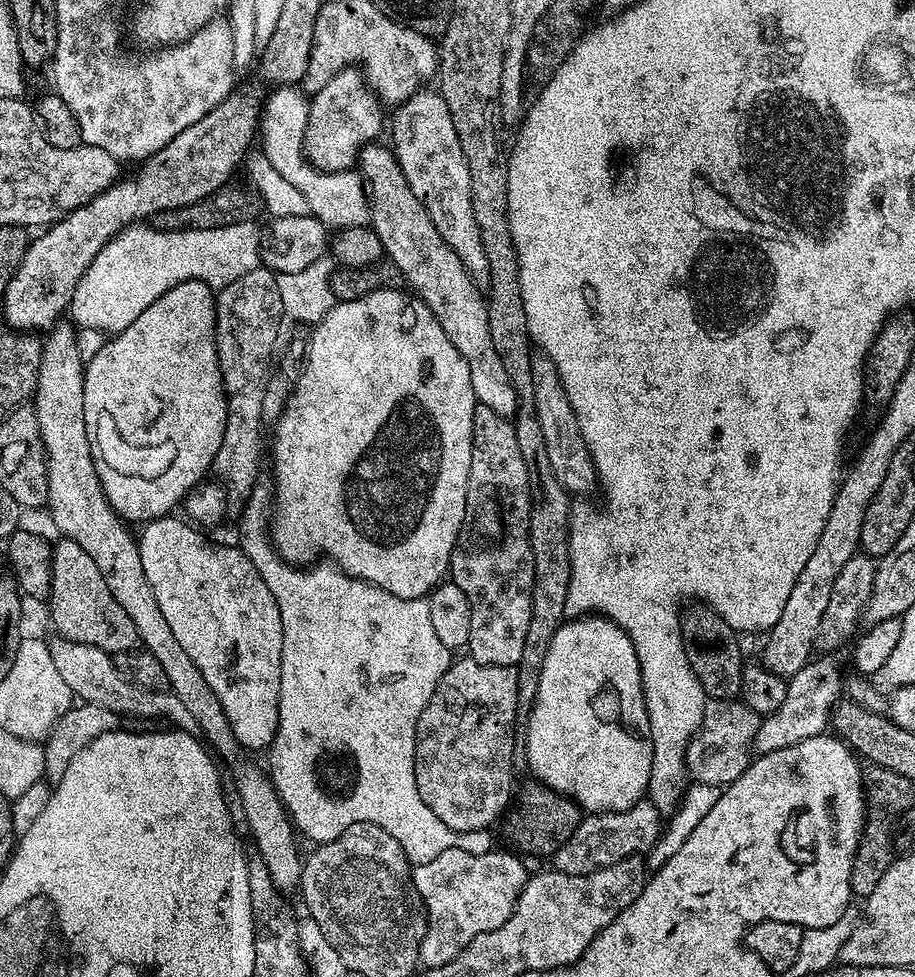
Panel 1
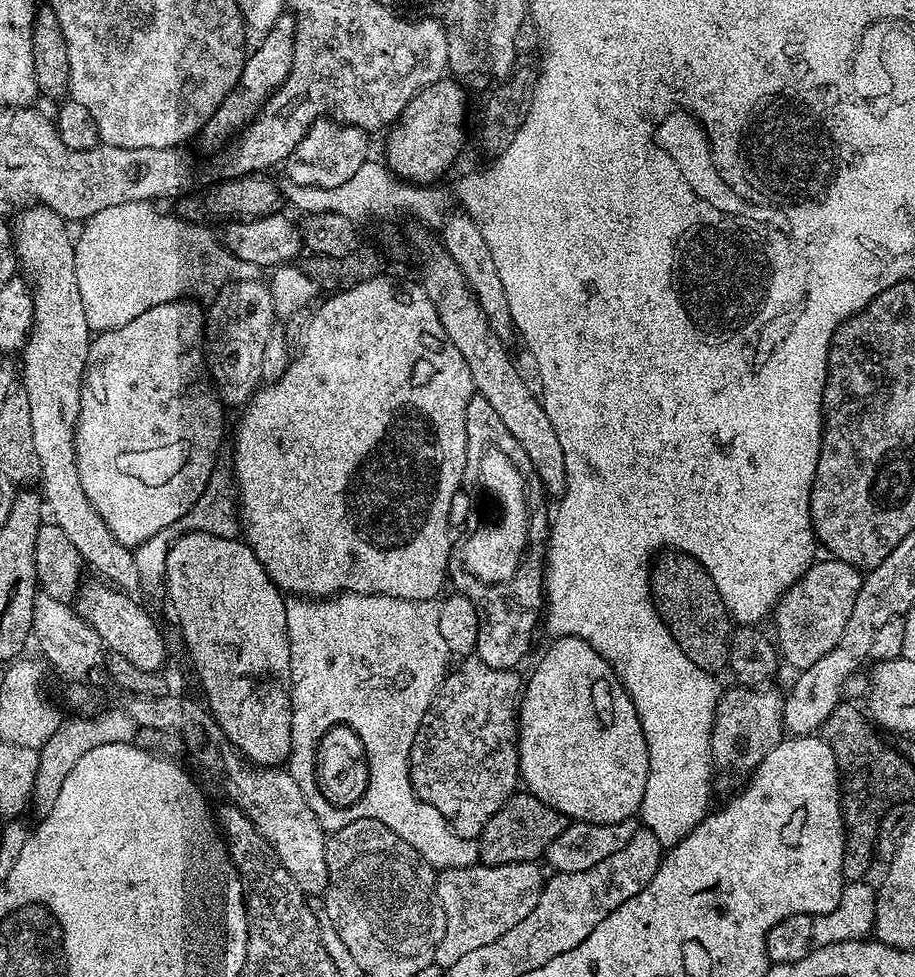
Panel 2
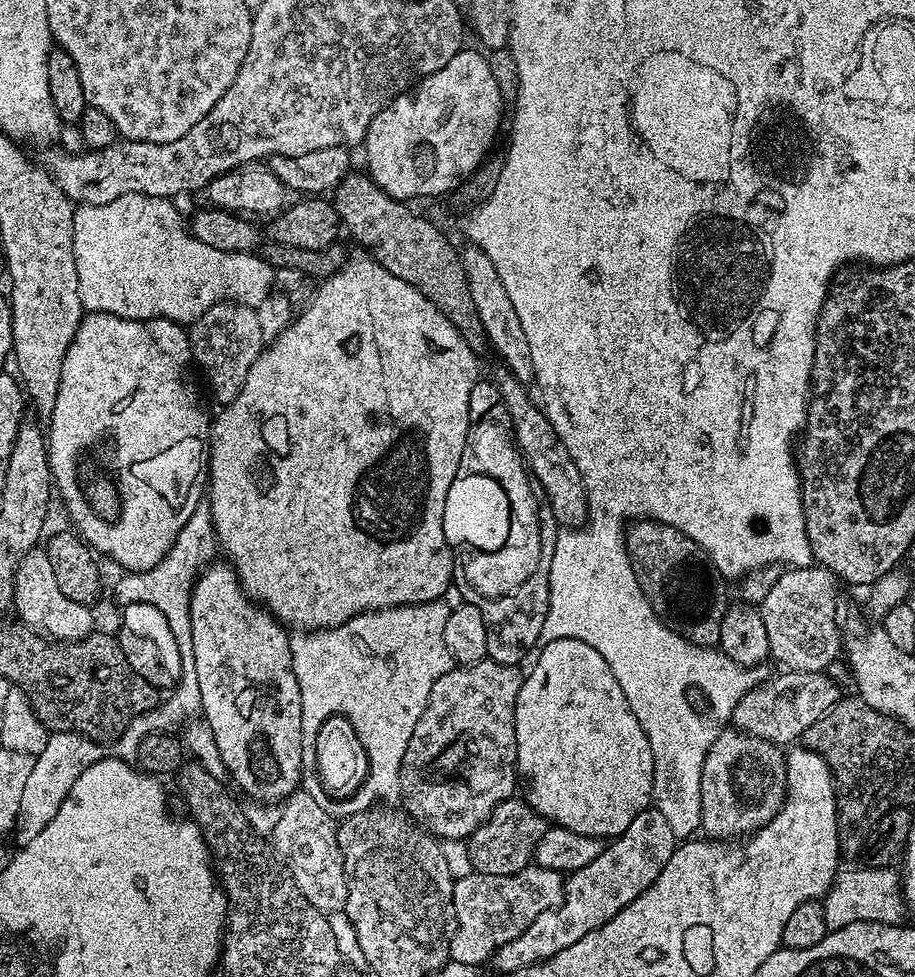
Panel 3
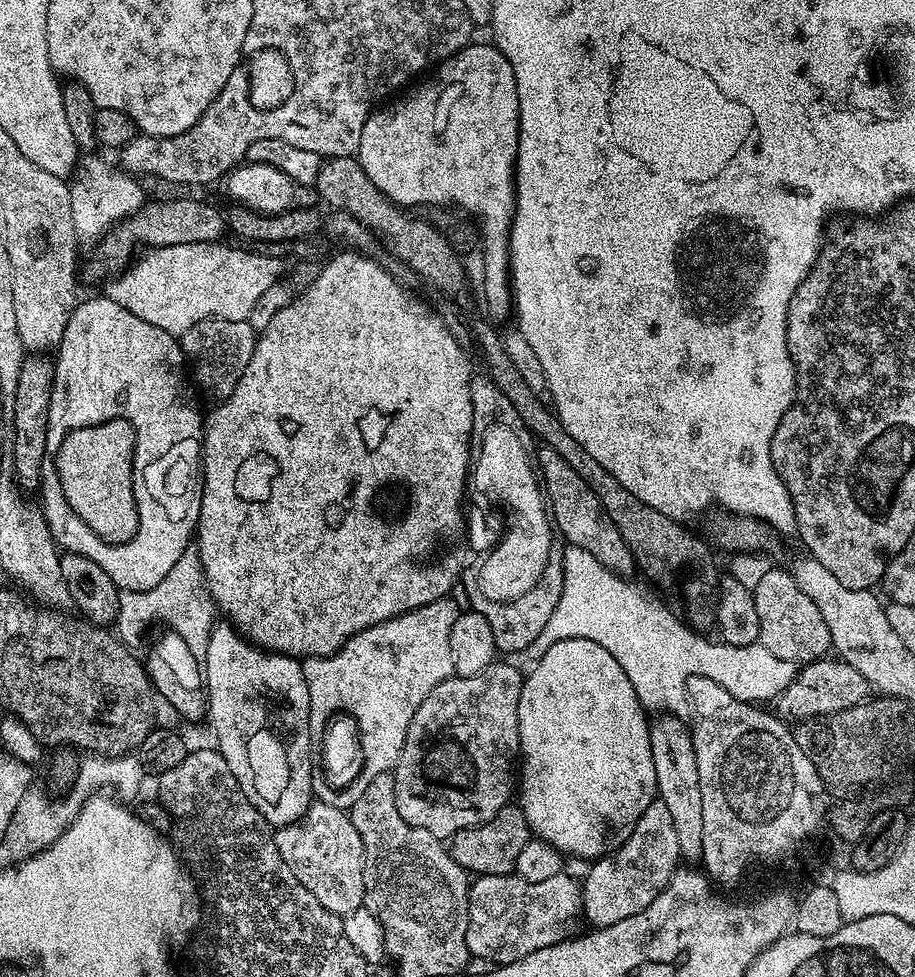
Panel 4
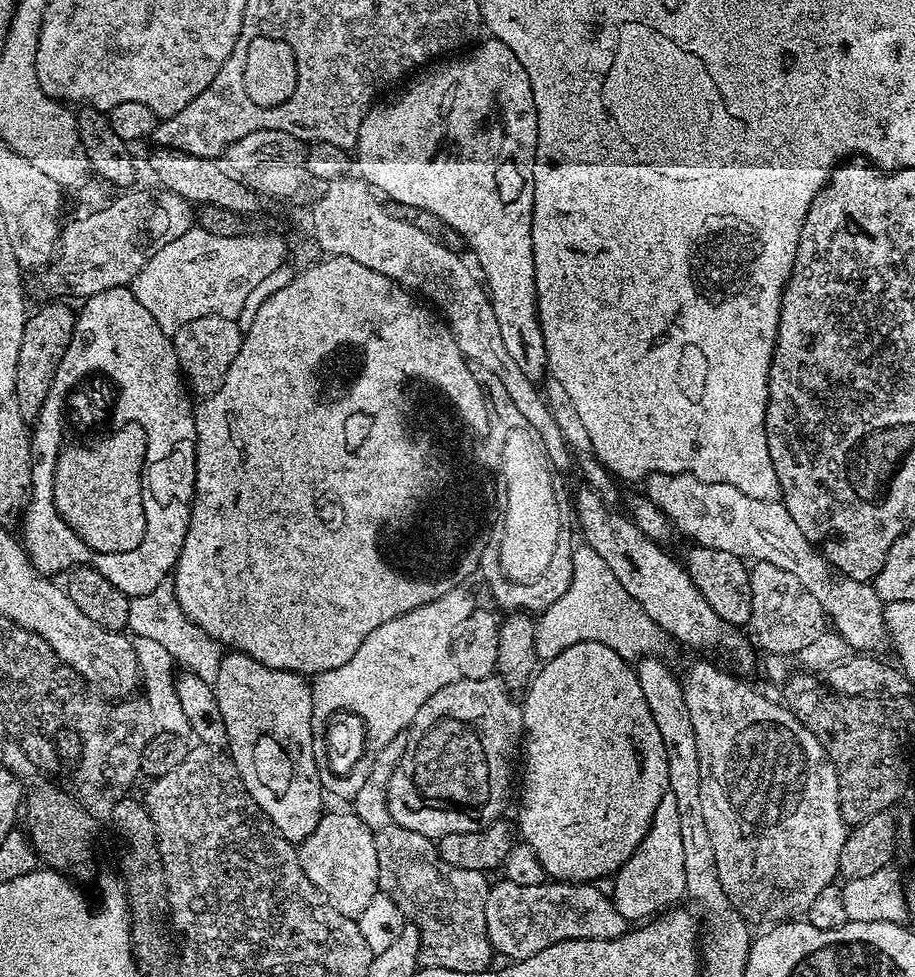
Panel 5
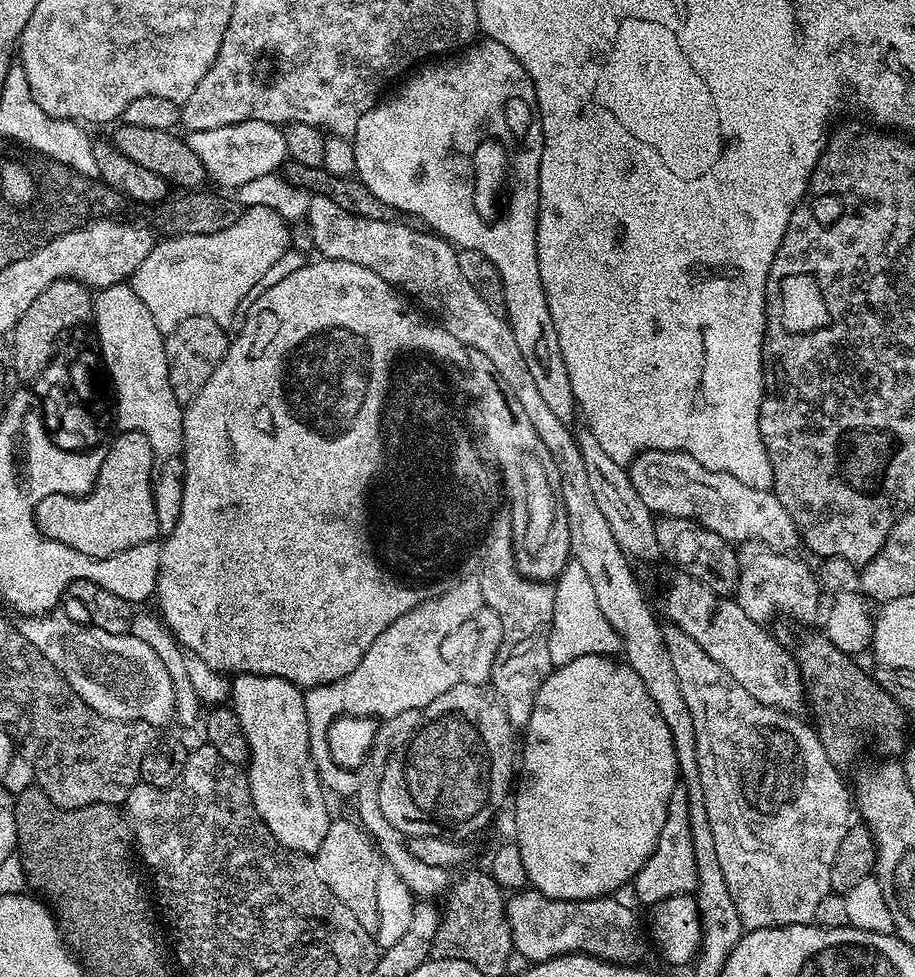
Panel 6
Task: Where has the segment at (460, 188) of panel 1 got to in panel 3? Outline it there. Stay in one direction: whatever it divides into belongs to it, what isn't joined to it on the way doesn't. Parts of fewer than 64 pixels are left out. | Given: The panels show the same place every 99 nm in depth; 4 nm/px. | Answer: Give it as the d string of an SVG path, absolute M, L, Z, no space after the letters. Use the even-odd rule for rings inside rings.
M468 246L460 252L462 270L466 274L466 282L470 286L470 298L474 301L474 310L482 322L482 330L486 330L491 351L500 355L505 369L514 378L521 380L525 386L535 381L534 358L530 358L530 341L522 330L522 321L510 302L510 294L506 294L506 286L502 286L502 278L498 278L498 270L494 270L494 262L486 258L486 254L478 246Z

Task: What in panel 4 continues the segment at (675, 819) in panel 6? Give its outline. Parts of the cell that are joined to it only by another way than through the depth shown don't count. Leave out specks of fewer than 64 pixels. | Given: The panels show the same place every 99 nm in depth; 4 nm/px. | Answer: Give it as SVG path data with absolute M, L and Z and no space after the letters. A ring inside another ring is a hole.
M659 798L652 800L646 810L642 810L642 818L638 818L638 826L634 826L634 834L626 838L626 842L617 848L611 856L601 856L591 865L592 868L582 876L582 895L584 906L582 916L589 920L592 928L614 926L614 922L622 922L622 918L630 918L630 914L638 914L658 898L658 894L668 885L670 878L676 873L682 857L678 850L678 833L674 831L674 822L666 807L666 802Z

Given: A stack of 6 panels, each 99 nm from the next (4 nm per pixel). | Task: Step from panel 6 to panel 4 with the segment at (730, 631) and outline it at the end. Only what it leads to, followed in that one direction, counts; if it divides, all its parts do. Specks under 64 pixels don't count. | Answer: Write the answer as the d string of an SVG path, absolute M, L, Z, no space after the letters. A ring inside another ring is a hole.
M547 446L541 447L534 456L535 463L538 465L538 476L542 481L542 492L548 497L548 506L552 514L552 523L556 525L557 532L571 547L581 548L590 554L594 554L594 558L598 558L598 562L602 562L602 566L606 566L612 572L625 578L631 577L637 571L636 559L630 554L630 546L626 546L626 542L622 542L622 534L618 532L618 526L614 526L614 522L610 522L610 518L606 514L606 510L602 506L602 502L598 502L598 498L594 494L594 490L590 490L590 486L586 486L586 482L582 482L582 478L578 478L578 474L574 474L570 462L566 462L566 458L562 458L562 454L558 454L558 450Z

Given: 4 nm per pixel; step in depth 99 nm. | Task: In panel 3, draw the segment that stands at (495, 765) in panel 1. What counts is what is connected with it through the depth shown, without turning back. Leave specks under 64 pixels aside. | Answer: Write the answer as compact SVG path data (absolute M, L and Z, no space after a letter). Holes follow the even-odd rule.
M487 658L477 664L453 666L449 672L442 674L438 682L434 682L434 690L430 690L430 698L426 702L428 714L423 720L442 720L448 726L446 736L454 740L454 758L458 756L456 774L444 774L440 780L400 780L399 799L404 800L403 811L413 821L421 820L433 837L444 840L464 840L472 835L472 831L479 826L503 800L513 799L518 781L516 767L516 723L514 710L522 679L521 669L514 664L500 664L497 660Z

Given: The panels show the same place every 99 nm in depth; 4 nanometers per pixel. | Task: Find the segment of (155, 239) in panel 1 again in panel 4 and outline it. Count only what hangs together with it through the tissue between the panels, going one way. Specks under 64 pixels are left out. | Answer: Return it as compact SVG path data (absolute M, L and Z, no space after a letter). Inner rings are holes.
M100 160L90 161L88 168L84 165L84 162L77 163L74 169L74 179L68 184L68 193L70 194L70 218L74 218L74 230L76 231L77 237L79 237L81 241L99 241L100 237L103 236L114 223L112 208L128 208L124 210L135 210L144 207L146 197L144 197L144 188L139 182L141 183L135 175L129 174L123 170L111 172ZM224 243L175 244L145 251L144 257L141 255L133 259L123 272L107 281L109 284L106 295L120 306L126 306L130 314L138 314L142 322L150 322L150 326L158 326L158 330L166 330L177 338L186 330L190 330L190 326L194 326L199 320L247 320L254 310L254 302L258 302L265 290L270 290L270 286L281 280L281 257L267 256L264 253L267 251L264 250L247 252L244 249L247 247L231 248Z

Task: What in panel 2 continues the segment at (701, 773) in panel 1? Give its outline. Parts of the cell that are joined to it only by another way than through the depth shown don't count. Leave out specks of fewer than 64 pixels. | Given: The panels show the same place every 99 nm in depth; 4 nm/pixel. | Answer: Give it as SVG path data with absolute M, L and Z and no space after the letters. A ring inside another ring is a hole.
M732 686L728 693L725 691L719 697L712 723L713 765L744 773L755 770L762 758L785 739L784 699L772 686Z

